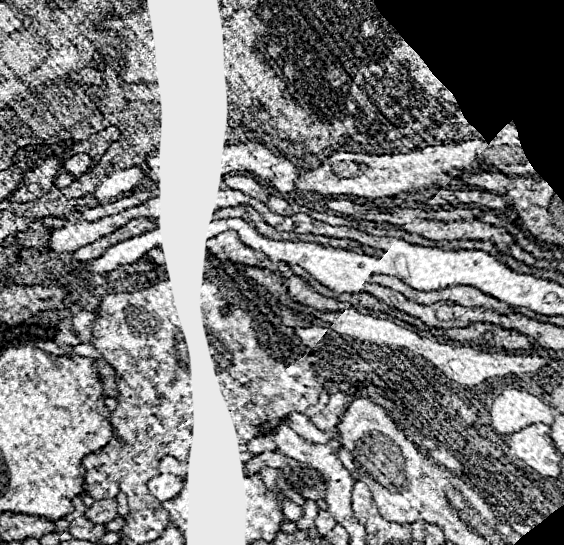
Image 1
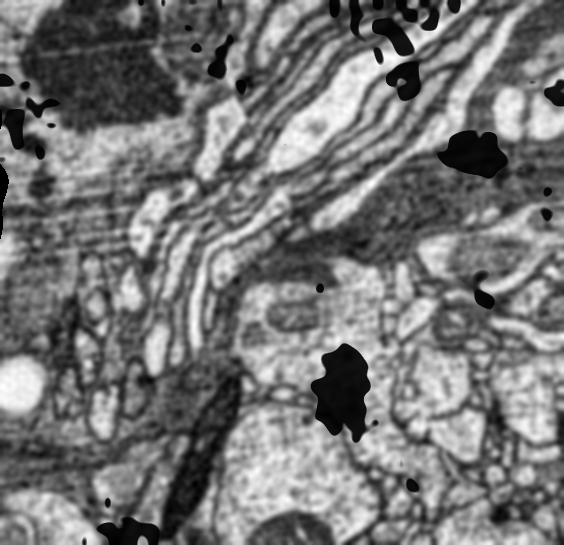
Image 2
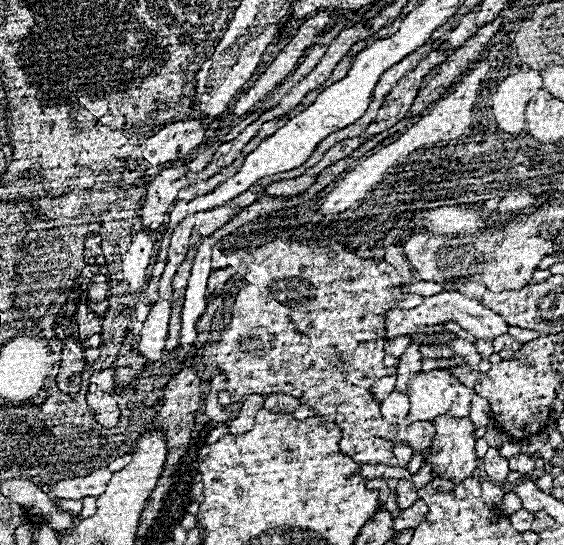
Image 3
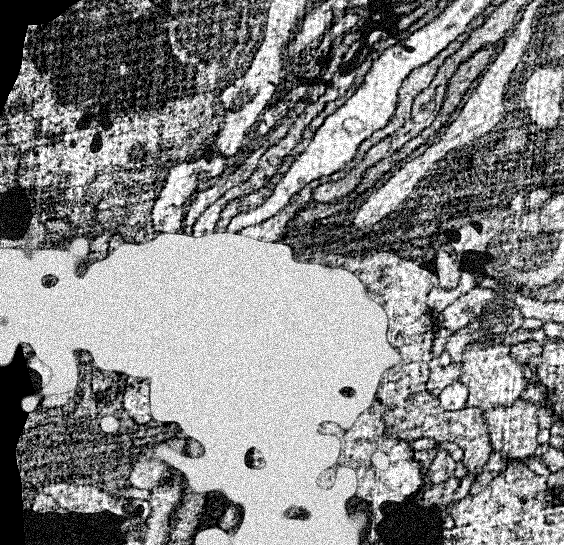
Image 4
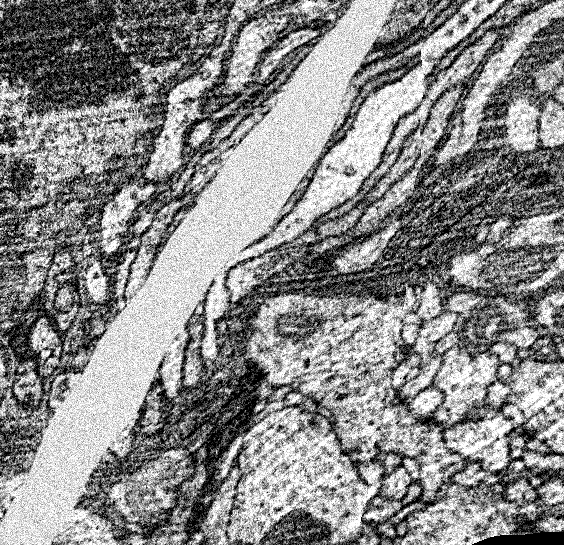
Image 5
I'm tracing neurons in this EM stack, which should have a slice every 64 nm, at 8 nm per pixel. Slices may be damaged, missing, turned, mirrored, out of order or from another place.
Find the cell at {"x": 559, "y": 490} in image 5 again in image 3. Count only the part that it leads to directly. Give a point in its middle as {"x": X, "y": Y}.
{"x": 525, "y": 463}

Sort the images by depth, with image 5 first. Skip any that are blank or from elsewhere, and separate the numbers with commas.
5, 2, 4, 1, 3

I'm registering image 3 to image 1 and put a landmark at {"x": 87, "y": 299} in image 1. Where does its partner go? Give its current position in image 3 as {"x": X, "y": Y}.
{"x": 210, "y": 370}

